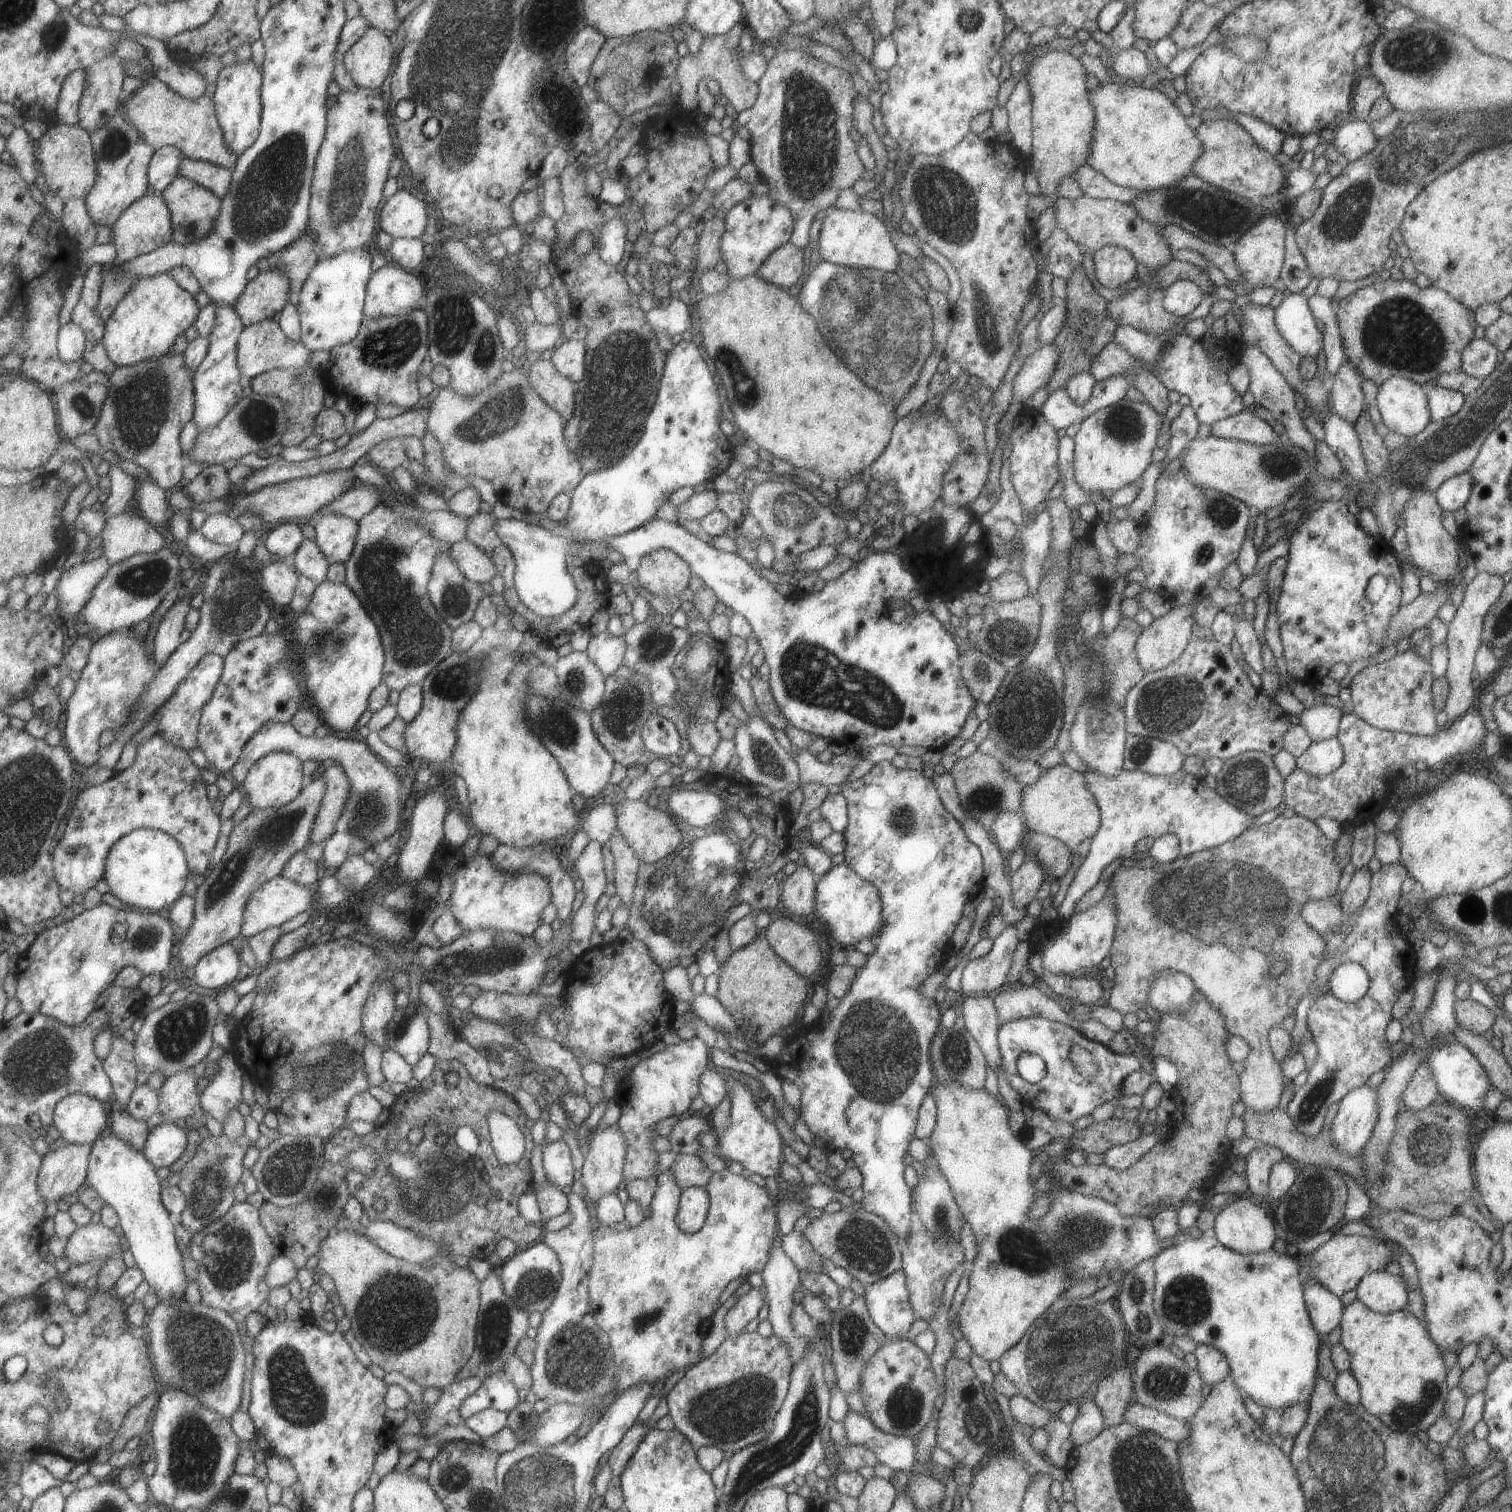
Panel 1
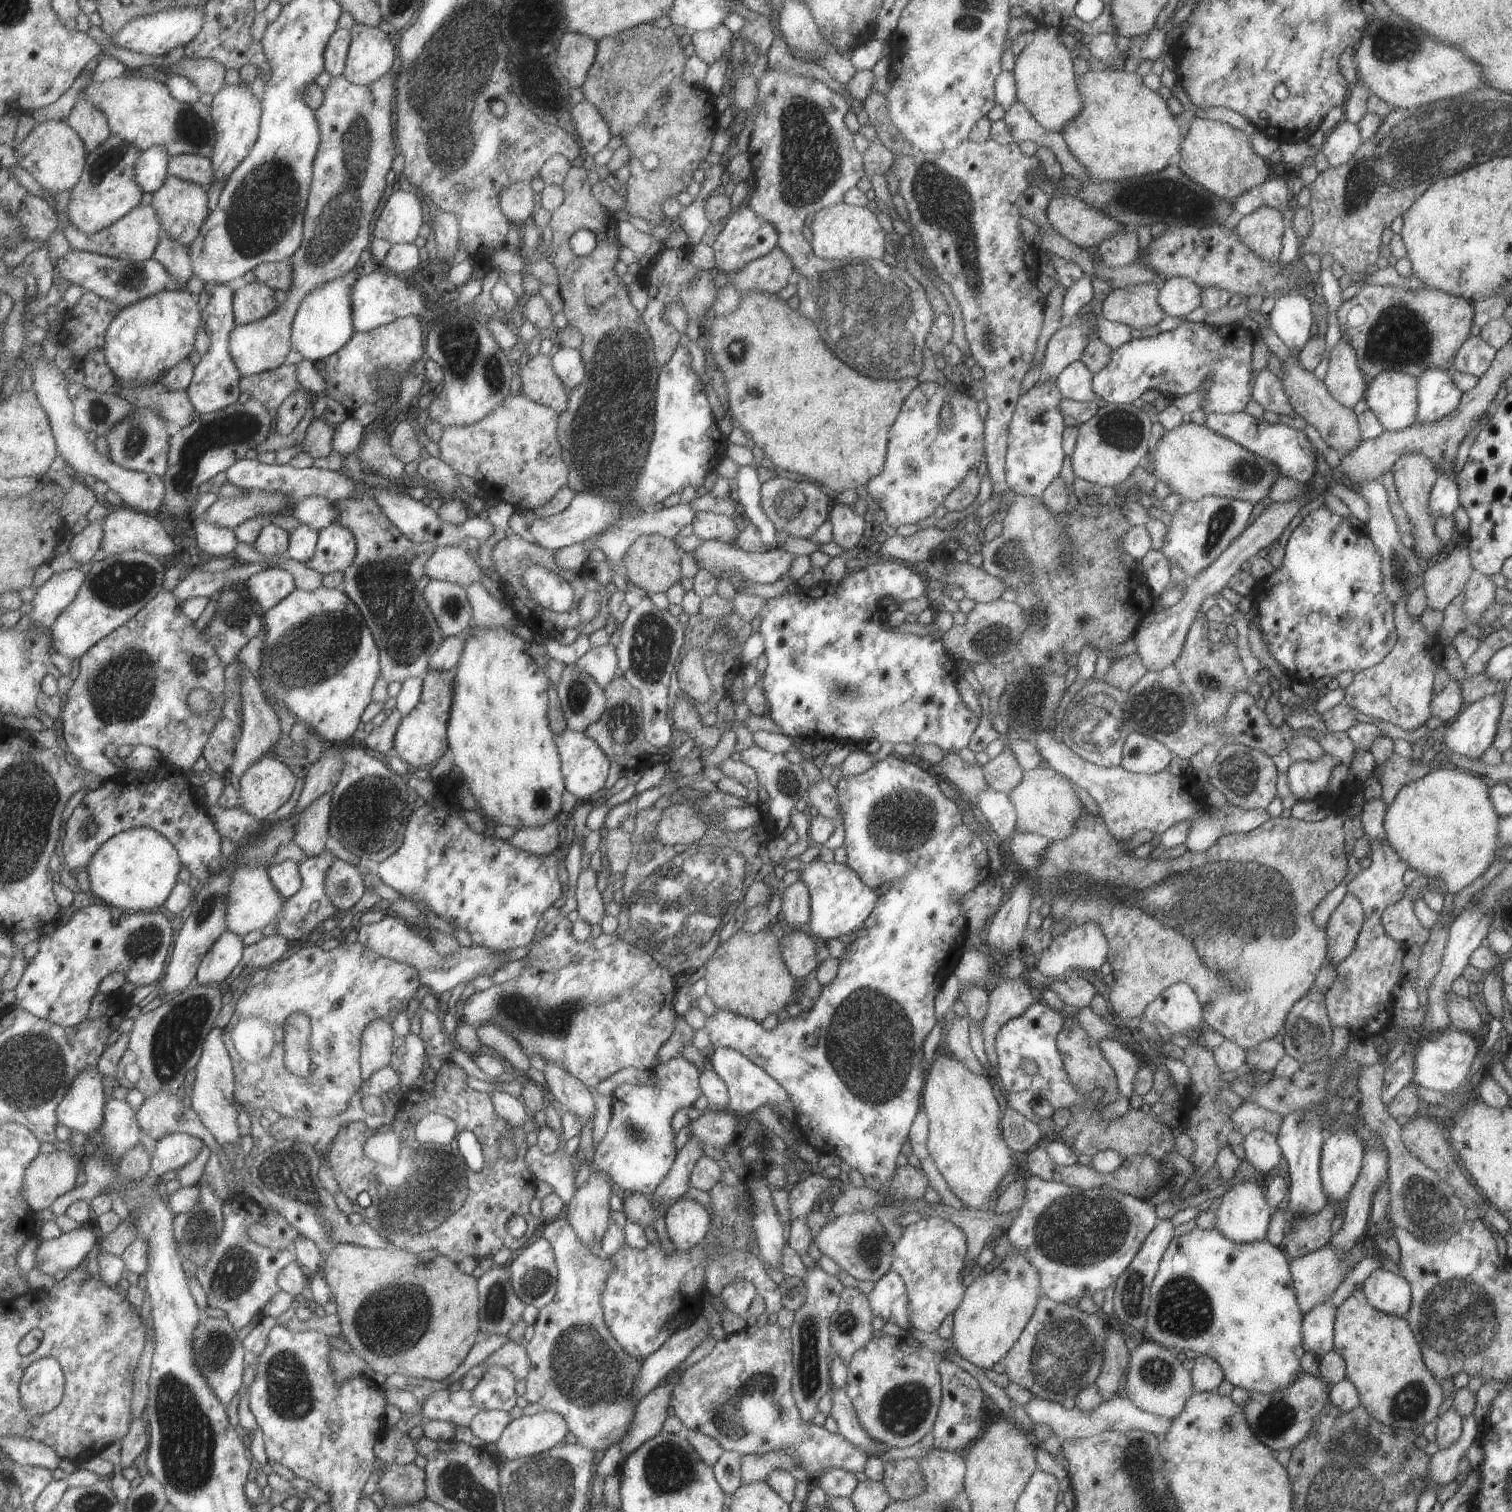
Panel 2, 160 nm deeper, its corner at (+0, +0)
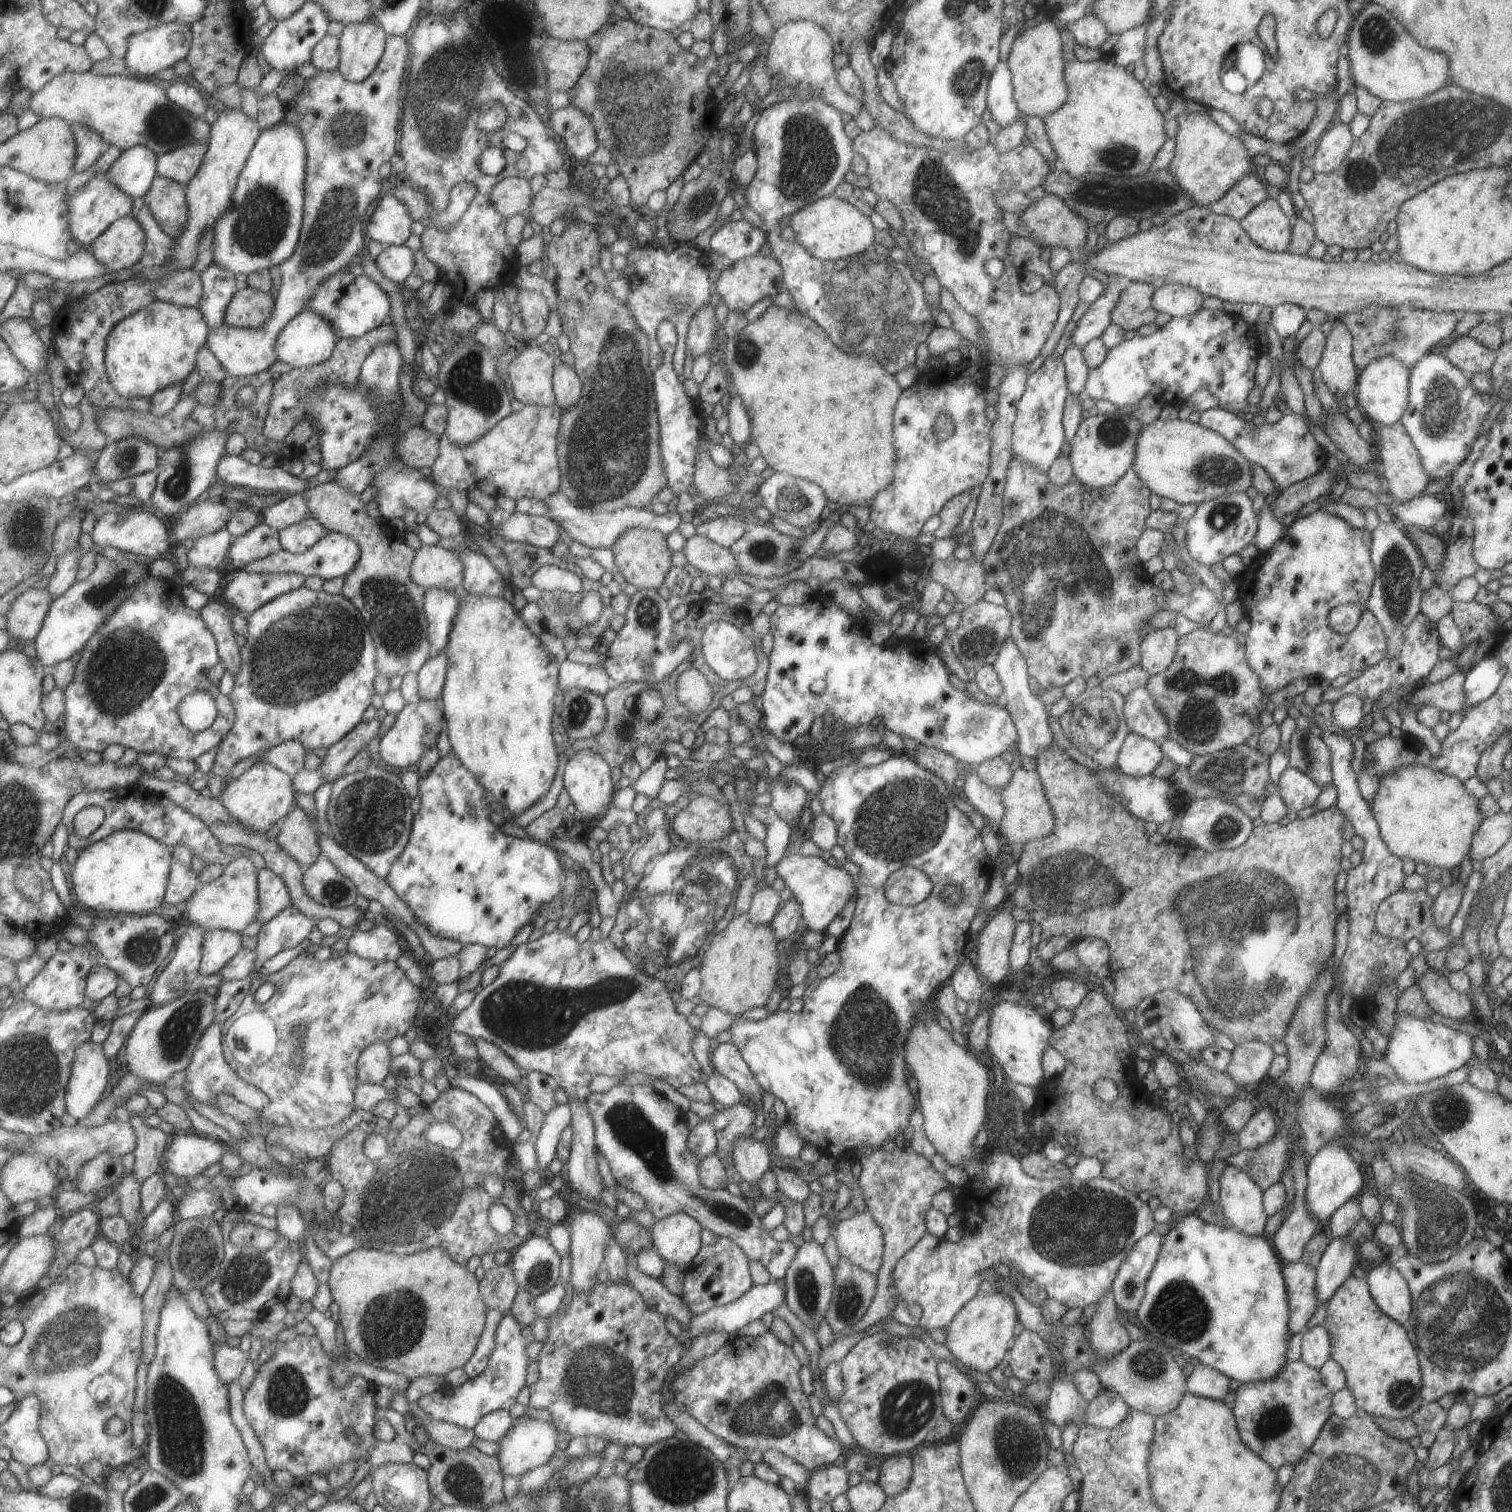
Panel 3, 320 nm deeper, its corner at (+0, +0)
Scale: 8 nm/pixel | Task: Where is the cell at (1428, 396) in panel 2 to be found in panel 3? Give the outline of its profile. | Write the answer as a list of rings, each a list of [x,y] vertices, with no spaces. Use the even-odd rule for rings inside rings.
[[[1438,352],[1421,356],[1408,370],[1409,400],[1400,418],[1401,426],[1409,438],[1429,481],[1450,480],[1465,461],[1479,428],[1499,394],[1479,393],[1469,382],[1468,376],[1450,364]]]

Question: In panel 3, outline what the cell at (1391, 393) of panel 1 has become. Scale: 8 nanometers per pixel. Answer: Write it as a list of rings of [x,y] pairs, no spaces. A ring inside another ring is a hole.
[[[1383,356],[1358,372],[1356,397],[1357,408],[1373,424],[1391,426],[1400,420],[1409,400],[1409,374],[1407,368],[1395,358]]]

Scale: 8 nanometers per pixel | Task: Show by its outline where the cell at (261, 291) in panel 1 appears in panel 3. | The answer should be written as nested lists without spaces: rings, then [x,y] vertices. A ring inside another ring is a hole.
[[[245,285],[227,306],[225,323],[238,328],[261,328],[272,318],[275,306],[273,293]]]

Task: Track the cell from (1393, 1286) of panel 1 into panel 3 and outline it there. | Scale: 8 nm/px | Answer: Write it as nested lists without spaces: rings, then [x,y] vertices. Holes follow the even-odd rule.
[[[1384,1262],[1369,1270],[1364,1280],[1376,1308],[1404,1326],[1411,1314],[1411,1300],[1403,1276]]]

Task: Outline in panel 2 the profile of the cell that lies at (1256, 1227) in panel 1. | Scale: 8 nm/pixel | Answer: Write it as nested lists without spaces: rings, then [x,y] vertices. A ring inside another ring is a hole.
[[[1245,1181],[1235,1182],[1227,1188],[1225,1194],[1221,1196],[1219,1208],[1214,1211],[1214,1214],[1216,1216],[1214,1228],[1219,1230],[1219,1233],[1223,1234],[1225,1238],[1229,1238],[1231,1242],[1245,1244],[1265,1240],[1272,1209],[1267,1206],[1263,1192],[1256,1182]]]

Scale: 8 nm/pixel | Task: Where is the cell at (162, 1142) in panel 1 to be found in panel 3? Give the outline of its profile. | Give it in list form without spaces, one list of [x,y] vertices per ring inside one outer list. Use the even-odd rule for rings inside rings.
[[[197,1132],[177,1133],[165,1152],[163,1171],[173,1172],[186,1181],[203,1174],[211,1164],[221,1162],[223,1154],[229,1150],[223,1140],[211,1140]]]

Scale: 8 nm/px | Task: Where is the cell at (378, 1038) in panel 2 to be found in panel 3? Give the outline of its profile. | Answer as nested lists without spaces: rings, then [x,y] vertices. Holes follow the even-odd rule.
[[[375,1042],[363,1053],[358,1063],[359,1079],[367,1084],[385,1085],[391,1073],[393,1054],[387,1042]]]

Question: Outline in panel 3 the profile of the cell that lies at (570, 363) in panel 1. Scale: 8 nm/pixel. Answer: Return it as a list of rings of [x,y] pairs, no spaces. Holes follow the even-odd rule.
[[[558,359],[554,367],[554,390],[557,396],[556,405],[561,409],[569,410],[575,406],[583,396],[583,382],[576,367],[571,363]],[[571,366],[571,367],[570,367]]]

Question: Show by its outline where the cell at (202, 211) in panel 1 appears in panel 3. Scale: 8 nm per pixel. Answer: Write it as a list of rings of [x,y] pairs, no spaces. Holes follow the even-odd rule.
[[[158,176],[152,190],[144,197],[159,225],[173,238],[183,234],[189,220],[187,185]]]

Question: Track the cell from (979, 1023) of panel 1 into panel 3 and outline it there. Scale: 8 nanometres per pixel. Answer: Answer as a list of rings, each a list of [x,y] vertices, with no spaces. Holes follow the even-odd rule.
[[[968,959],[963,960],[963,964],[955,968],[955,972],[950,975],[947,983],[952,987],[957,999],[981,1006],[983,990],[975,969]]]

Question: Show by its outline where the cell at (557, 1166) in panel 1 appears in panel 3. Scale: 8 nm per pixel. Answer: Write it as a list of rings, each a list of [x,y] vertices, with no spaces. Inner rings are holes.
[[[569,1103],[558,1105],[546,1114],[545,1124],[539,1138],[535,1140],[539,1164],[549,1168],[549,1164],[557,1157],[561,1136],[567,1126],[571,1125],[573,1112]]]

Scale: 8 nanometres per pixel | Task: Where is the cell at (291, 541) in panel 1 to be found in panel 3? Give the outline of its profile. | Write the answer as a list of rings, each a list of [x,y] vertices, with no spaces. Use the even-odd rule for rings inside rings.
[[[262,520],[251,532],[234,538],[229,558],[235,569],[243,569],[251,562],[272,556],[282,549],[280,532]]]

